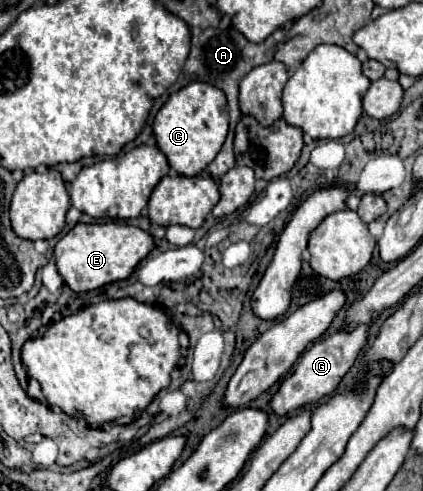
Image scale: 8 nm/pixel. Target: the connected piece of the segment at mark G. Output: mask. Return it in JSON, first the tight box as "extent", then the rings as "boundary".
{"extent":[269,325,369,417],"boundary":[[[359,325],[355,331],[351,333],[343,333],[343,331],[337,331],[333,335],[329,335],[325,341],[321,343],[315,343],[311,345],[303,355],[301,355],[301,361],[297,363],[295,371],[281,383],[279,391],[273,395],[273,399],[269,401],[269,407],[275,415],[283,417],[283,415],[289,415],[291,411],[295,409],[301,409],[305,405],[311,405],[311,403],[317,403],[319,399],[331,395],[339,381],[343,379],[343,375],[351,369],[355,357],[359,355],[361,347],[365,345],[367,341],[367,327],[369,325]]]}

